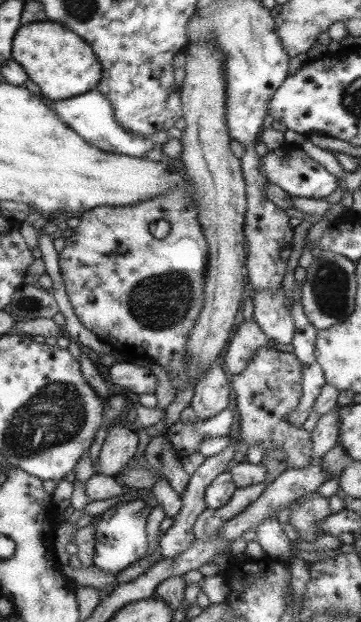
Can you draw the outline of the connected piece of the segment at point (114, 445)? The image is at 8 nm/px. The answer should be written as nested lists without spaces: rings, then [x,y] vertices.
[[[125,423],[114,424],[108,428],[98,454],[98,475],[114,477],[120,468],[134,456],[137,437],[132,427]]]

